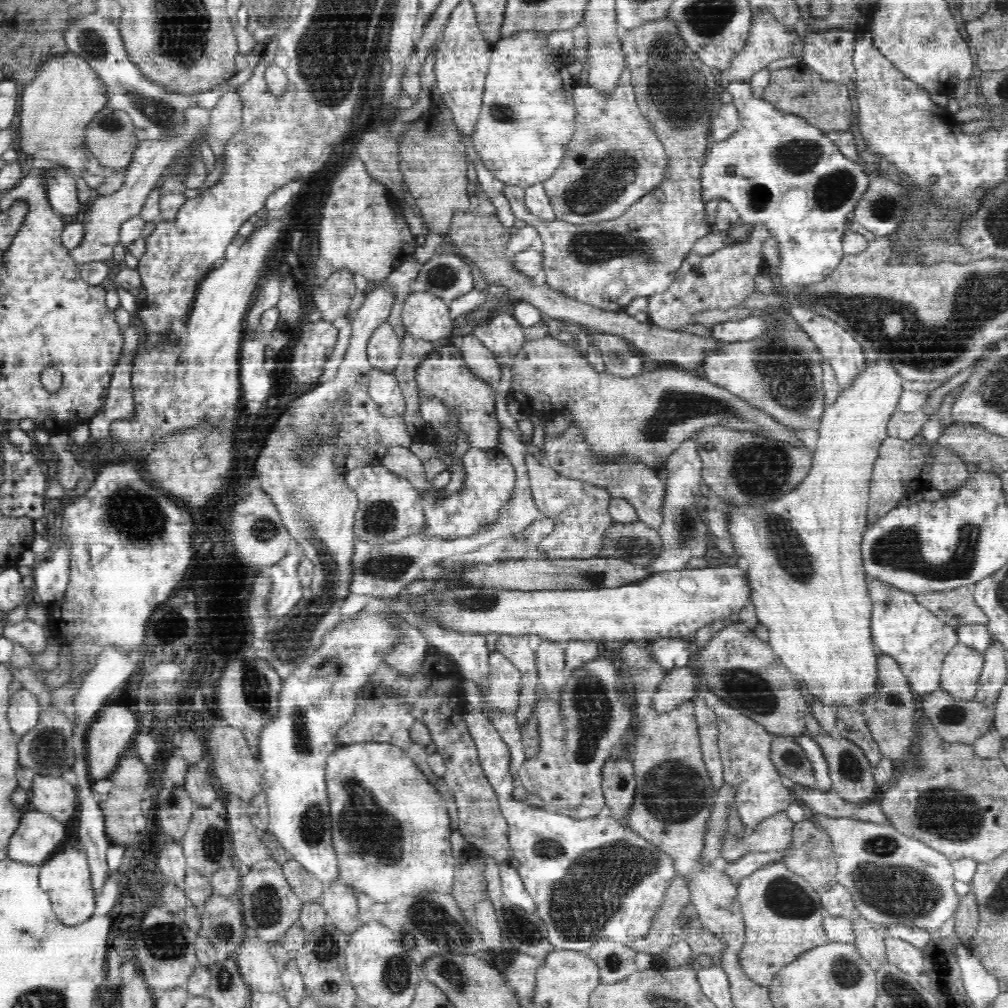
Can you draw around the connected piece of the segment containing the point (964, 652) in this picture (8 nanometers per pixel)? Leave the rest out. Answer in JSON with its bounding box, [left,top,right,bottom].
[938,645,984,701]

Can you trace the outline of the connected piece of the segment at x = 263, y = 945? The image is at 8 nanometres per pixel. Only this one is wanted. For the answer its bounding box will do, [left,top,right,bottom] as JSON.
[231,934,282,993]

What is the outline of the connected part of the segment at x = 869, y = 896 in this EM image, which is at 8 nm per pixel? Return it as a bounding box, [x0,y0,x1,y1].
[811,812,961,929]

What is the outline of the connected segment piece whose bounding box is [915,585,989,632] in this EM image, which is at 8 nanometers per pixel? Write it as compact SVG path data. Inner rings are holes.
M971 585L915 595L922 606L957 632L964 626L989 623L988 615L976 604Z

